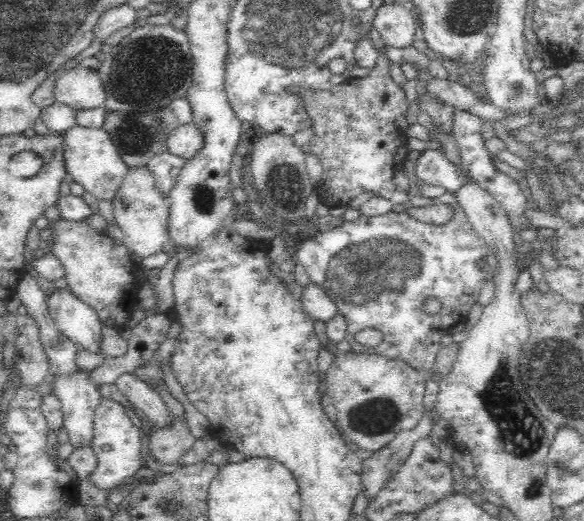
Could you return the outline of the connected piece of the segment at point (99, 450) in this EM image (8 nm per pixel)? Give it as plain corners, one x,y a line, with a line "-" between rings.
102,399
94,411
94,437
92,450
97,458
97,466
90,474
90,482
100,490
120,488
124,481
134,477
140,470
141,443
137,428
124,412
124,407
115,401

